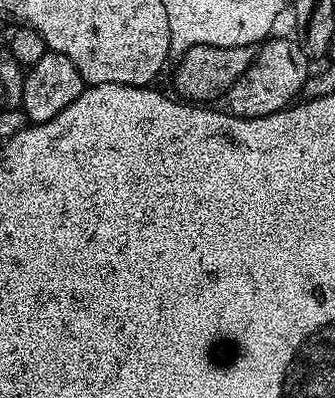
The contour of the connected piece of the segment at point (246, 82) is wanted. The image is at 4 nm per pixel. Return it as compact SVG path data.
M272 36L258 46L249 68L229 87L225 96L226 108L237 117L264 117L287 108L303 92L309 76L307 65L309 58L294 40Z

